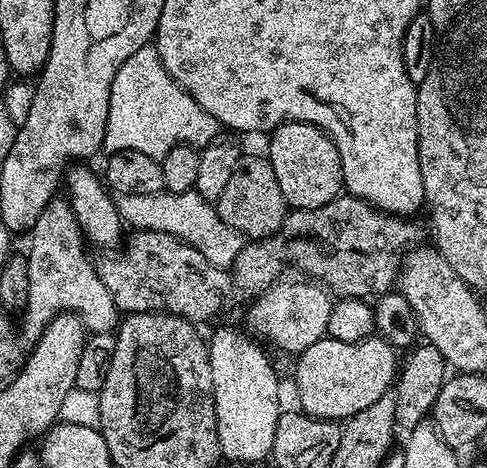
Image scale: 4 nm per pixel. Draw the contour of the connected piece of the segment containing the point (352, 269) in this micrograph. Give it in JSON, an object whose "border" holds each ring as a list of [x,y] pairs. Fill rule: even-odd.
{"border":[[[342,192],[336,198],[332,198],[325,206],[314,210],[290,209],[286,213],[283,224],[271,238],[249,244],[242,249],[241,255],[231,267],[233,278],[228,269],[211,264],[193,246],[179,241],[163,232],[151,232],[139,230],[124,239],[123,245],[116,252],[104,255],[102,262],[96,263],[97,275],[107,284],[107,292],[111,292],[111,300],[116,304],[118,311],[125,314],[142,314],[143,312],[157,311],[159,314],[177,314],[181,318],[187,318],[194,324],[202,324],[208,318],[213,318],[220,312],[221,306],[229,302],[233,294],[233,282],[241,294],[260,295],[269,289],[278,278],[286,273],[285,266],[298,266],[298,271],[320,280],[330,291],[340,294],[343,298],[368,299],[369,294],[380,296],[388,294],[394,289],[399,278],[399,271],[403,265],[403,259],[414,246],[422,241],[421,226],[409,216],[387,214],[378,210],[362,198],[356,198],[354,194]],[[330,218],[337,222],[337,231],[328,234],[321,230],[318,234],[309,234],[308,226],[312,222],[325,222]]]}

